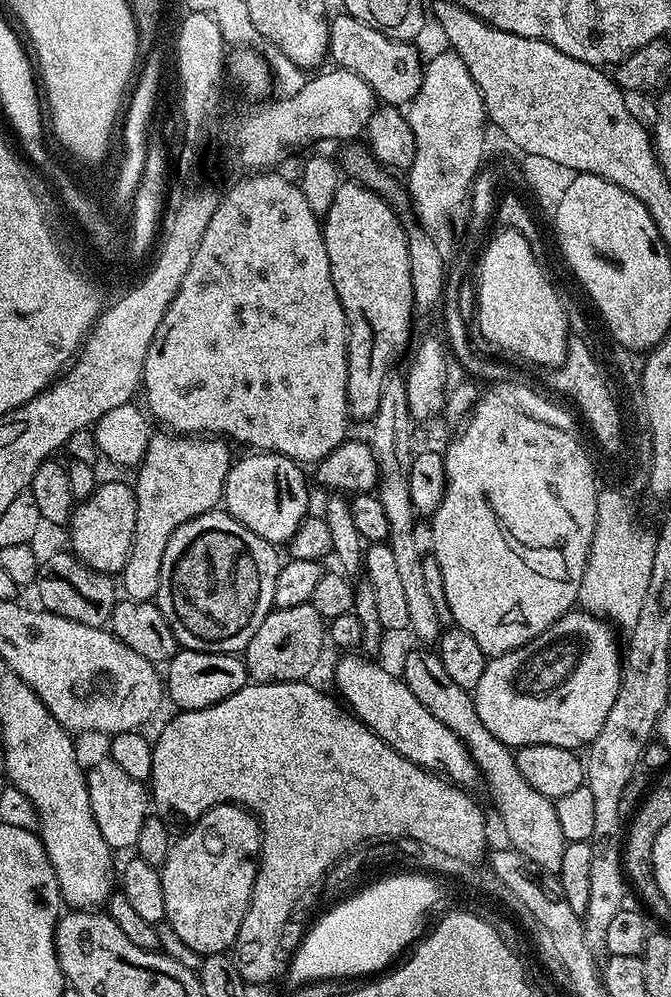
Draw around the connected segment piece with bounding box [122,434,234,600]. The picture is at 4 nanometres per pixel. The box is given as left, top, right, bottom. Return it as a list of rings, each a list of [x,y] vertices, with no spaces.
[[[200,434],[163,435],[153,435],[143,460],[135,469],[138,514],[130,558],[122,573],[122,592],[130,600],[155,597],[170,534],[178,526],[213,511],[223,501],[227,474],[234,463],[234,455],[223,439],[205,438]]]

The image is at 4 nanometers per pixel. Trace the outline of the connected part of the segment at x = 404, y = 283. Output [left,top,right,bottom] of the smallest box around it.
[322,182,414,422]

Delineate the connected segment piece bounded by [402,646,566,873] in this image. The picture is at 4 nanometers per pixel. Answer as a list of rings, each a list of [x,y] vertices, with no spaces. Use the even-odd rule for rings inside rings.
[[[428,646],[416,647],[420,648],[405,654],[404,672],[402,671],[402,679],[406,686],[410,686],[410,694],[414,694],[414,698],[418,698],[418,702],[422,702],[422,706],[426,706],[426,710],[430,710],[430,714],[434,714],[434,718],[442,722],[442,726],[454,730],[454,734],[480,767],[483,783],[488,783],[490,794],[502,816],[507,843],[536,865],[548,872],[557,873],[566,841],[558,823],[555,803],[534,790],[534,786],[530,786],[526,778],[522,778],[513,749],[506,747],[501,740],[494,738],[494,734],[490,734],[490,730],[486,730],[482,718],[478,718],[473,693],[458,686],[458,682],[454,682],[454,678],[446,674],[446,666],[442,666],[439,651]]]

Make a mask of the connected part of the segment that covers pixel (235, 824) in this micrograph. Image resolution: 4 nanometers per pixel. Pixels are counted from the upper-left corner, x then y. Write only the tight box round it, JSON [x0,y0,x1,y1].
[159,804,260,957]

